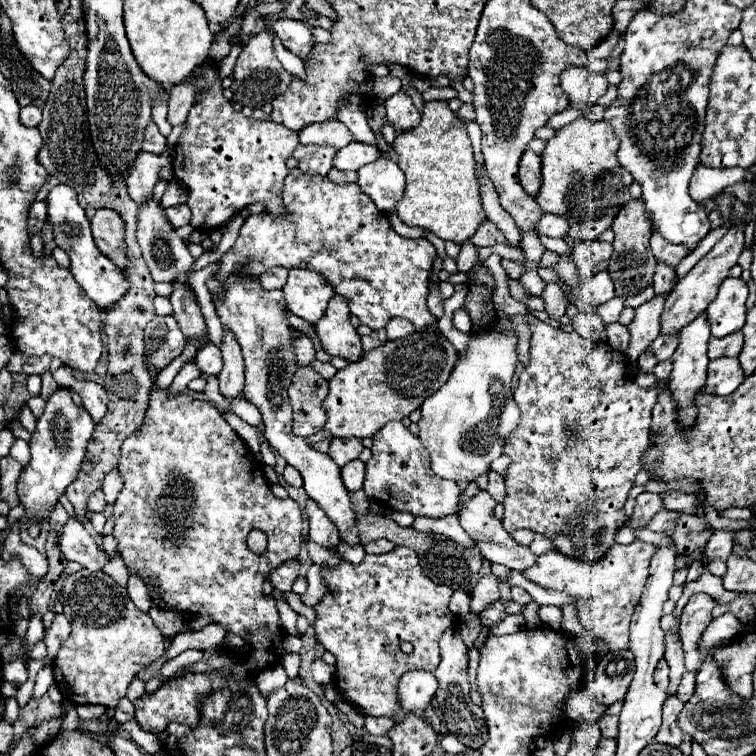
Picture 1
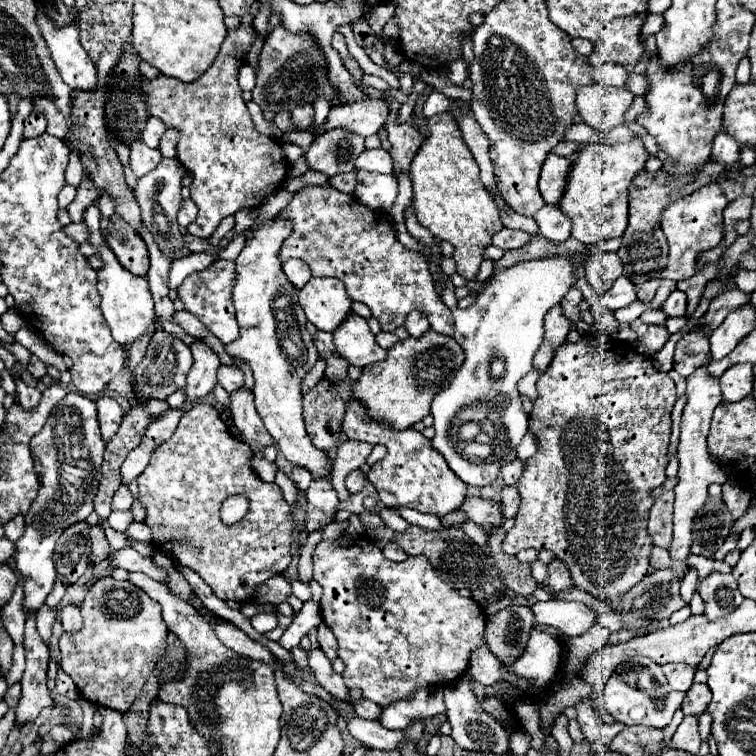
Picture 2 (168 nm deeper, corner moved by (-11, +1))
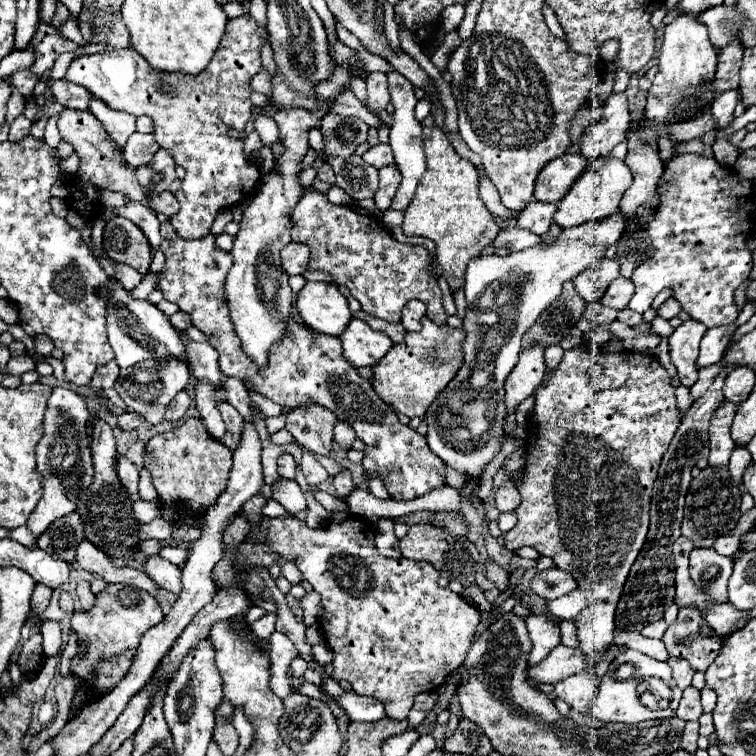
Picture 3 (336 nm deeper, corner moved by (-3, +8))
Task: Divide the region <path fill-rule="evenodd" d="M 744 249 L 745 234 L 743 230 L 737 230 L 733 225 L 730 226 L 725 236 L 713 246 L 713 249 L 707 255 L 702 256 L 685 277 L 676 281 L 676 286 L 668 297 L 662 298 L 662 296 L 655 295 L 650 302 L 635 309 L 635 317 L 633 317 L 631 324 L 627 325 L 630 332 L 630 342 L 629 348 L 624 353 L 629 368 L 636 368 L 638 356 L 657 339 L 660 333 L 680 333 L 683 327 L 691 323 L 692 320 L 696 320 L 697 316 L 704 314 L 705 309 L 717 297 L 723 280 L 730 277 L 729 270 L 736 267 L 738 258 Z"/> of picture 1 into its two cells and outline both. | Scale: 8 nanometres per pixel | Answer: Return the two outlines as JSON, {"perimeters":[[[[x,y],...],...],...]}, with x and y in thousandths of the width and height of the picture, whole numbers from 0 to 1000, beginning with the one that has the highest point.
{"perimeters":[[[[970,298],[966,299],[959,312],[943,325],[943,329],[935,337],[929,339],[906,366],[894,372],[890,386],[880,394],[873,423],[874,442],[899,440],[903,433],[914,427],[915,423],[921,423],[922,418],[931,415],[933,409],[948,393],[956,370],[966,366],[964,357],[974,353],[976,341],[984,329],[985,310],[983,304],[975,304]]],[[[866,390],[857,401],[840,409],[840,419],[829,430],[833,439],[832,460],[827,463],[832,487],[841,487],[844,471],[869,448],[874,439],[874,418],[878,410],[880,394]]]]}

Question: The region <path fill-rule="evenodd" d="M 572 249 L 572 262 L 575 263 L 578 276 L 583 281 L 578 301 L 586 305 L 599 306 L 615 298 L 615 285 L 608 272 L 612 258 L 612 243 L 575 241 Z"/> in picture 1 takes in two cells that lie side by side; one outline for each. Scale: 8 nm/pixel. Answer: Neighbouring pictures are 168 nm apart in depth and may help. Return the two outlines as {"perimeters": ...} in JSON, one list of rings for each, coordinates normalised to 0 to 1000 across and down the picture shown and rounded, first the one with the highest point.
{"perimeters":[[[[791,316],[784,320],[761,319],[759,324],[755,340],[769,372],[783,370],[784,364],[804,357],[811,333],[810,321],[794,320]]],[[[804,357],[784,364],[783,370],[772,372],[765,398],[775,403],[792,405],[813,394],[813,377],[808,372]]]]}

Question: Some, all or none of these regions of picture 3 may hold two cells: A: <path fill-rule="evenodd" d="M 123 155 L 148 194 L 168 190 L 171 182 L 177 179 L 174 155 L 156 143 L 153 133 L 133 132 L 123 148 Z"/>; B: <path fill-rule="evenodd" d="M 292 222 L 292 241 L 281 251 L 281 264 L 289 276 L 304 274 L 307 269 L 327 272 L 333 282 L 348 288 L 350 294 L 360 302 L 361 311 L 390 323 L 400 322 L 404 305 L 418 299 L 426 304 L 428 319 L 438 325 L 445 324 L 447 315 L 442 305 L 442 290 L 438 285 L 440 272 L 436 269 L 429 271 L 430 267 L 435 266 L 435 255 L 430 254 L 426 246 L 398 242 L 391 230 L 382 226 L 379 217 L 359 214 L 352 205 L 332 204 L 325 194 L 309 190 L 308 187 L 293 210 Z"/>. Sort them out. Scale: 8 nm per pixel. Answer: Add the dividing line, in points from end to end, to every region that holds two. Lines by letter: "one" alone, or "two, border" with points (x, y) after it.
A: two, border (161, 147), (155, 152), (148, 163), (134, 168)
B: two, border (292, 241), (304, 243), (308, 247), (310, 252), (308, 268)

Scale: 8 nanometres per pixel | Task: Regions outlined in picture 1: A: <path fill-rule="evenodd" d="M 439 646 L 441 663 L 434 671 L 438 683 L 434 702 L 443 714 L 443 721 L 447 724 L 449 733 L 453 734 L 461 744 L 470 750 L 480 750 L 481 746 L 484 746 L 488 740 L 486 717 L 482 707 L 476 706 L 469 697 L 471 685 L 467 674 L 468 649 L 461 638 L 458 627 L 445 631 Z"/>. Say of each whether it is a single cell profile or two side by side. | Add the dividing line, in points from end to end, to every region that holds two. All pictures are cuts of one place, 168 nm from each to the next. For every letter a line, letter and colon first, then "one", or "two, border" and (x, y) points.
A: one

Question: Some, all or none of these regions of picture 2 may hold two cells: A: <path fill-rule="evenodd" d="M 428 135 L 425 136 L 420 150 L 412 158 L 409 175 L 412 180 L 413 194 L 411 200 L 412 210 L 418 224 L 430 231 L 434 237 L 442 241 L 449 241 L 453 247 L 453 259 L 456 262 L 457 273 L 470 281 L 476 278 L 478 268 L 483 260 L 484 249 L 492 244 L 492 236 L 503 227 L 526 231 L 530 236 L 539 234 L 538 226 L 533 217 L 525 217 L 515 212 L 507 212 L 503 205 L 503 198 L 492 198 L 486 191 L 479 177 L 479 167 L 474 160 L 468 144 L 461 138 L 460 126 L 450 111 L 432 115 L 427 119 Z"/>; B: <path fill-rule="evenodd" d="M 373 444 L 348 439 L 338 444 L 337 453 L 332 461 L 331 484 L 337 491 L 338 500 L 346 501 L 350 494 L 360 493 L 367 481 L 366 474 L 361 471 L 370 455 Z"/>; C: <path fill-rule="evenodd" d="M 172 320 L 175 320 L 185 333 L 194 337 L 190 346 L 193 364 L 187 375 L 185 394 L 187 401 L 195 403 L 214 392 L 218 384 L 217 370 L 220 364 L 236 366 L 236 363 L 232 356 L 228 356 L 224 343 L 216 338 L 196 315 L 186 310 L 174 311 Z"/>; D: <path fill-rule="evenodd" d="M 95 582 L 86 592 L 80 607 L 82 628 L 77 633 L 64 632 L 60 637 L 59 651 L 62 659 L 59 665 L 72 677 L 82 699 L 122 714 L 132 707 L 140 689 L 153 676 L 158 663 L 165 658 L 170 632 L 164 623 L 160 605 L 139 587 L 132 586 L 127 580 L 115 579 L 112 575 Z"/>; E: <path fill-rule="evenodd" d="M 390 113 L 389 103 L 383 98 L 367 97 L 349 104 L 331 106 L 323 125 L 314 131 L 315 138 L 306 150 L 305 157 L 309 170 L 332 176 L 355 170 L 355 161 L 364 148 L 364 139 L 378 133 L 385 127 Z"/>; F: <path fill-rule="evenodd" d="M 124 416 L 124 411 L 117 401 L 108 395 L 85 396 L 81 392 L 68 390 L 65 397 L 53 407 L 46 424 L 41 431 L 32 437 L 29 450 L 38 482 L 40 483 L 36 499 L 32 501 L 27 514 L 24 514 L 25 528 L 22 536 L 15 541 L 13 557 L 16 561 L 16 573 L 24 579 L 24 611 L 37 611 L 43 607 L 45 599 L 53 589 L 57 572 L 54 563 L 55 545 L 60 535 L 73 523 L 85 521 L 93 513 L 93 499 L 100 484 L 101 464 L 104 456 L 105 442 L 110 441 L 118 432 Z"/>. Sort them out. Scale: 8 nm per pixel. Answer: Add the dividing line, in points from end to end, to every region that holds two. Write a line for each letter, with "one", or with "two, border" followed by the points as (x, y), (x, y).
A: two, border (494, 199), (499, 217), (505, 225)
B: two, border (358, 468), (352, 470), (344, 480), (345, 488), (350, 493)
C: two, border (194, 337), (201, 337), (212, 348), (221, 363)
D: one
E: two, border (315, 136), (325, 130), (342, 127), (364, 138)
F: two, border (94, 397), (97, 420), (101, 438), (104, 442)

